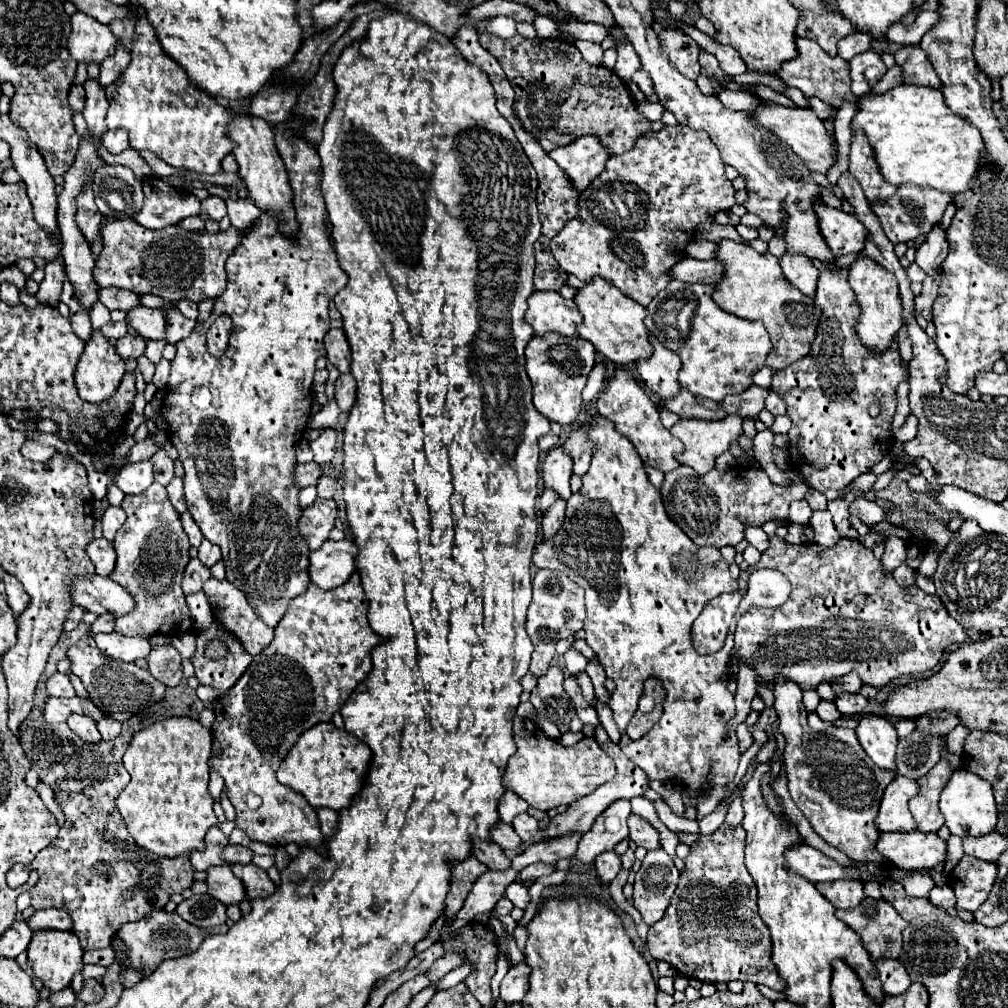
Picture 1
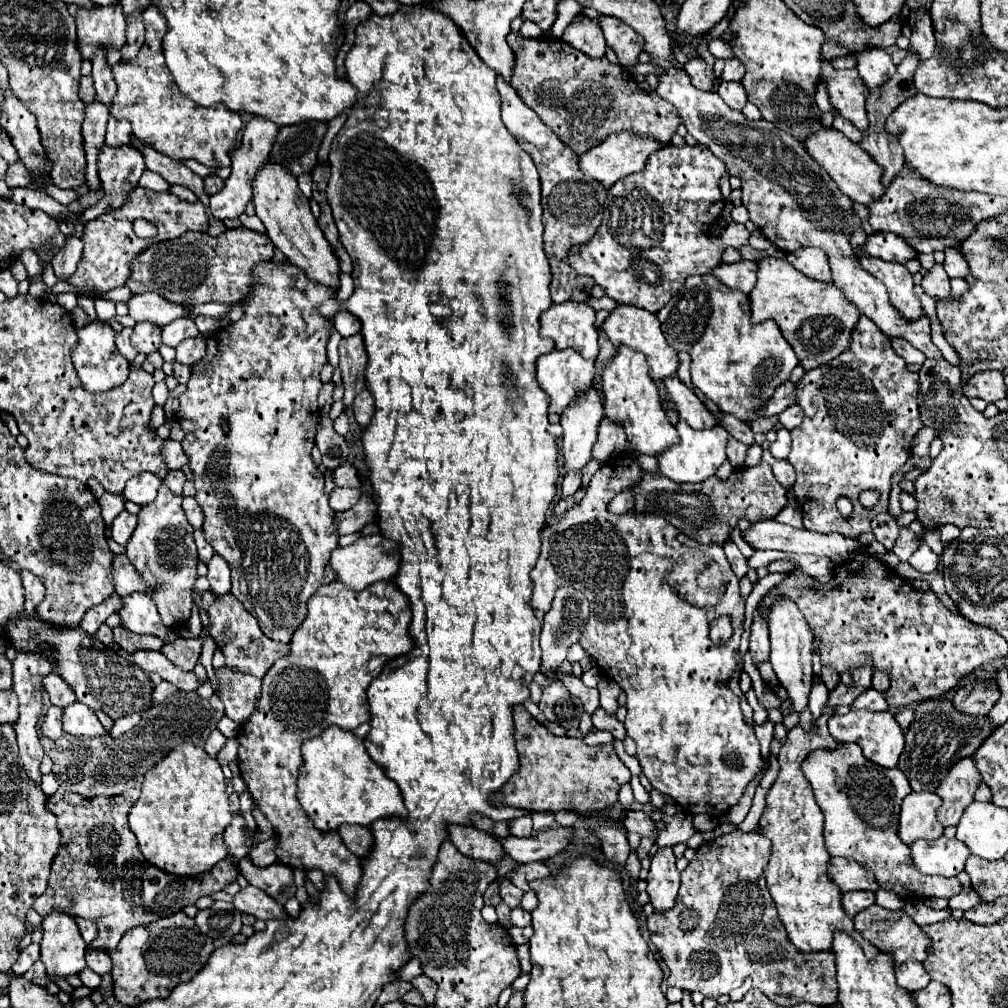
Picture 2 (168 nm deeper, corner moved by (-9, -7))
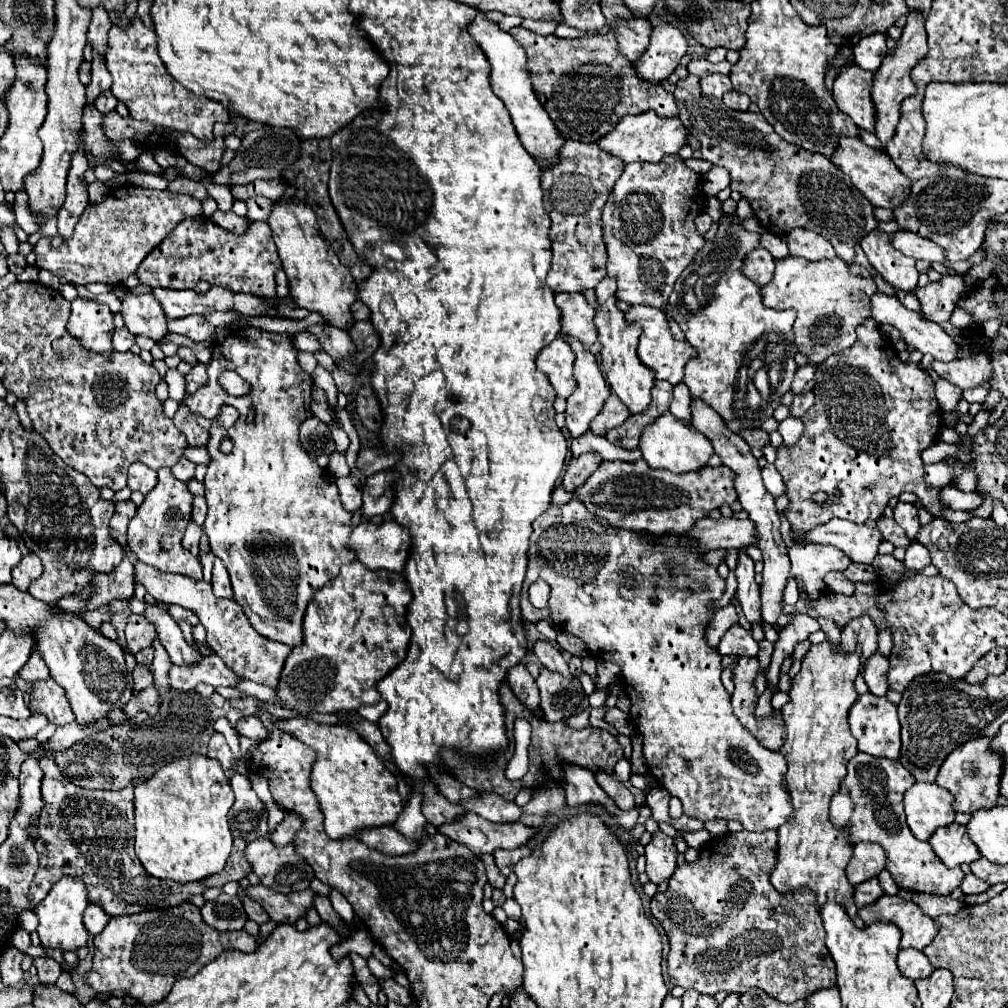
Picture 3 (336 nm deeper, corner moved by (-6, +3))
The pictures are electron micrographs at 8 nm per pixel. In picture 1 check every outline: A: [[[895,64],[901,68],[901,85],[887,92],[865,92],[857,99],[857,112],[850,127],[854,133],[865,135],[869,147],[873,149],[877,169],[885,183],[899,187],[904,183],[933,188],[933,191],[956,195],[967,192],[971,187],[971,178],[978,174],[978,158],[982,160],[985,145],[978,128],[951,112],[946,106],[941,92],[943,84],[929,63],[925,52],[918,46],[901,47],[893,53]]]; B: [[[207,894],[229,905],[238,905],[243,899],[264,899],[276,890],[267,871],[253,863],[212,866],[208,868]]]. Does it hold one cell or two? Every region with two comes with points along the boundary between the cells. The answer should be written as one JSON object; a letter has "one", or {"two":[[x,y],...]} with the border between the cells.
{"A":{"two":[[901,85],[922,85],[933,87],[940,91]]},"B":{"two":[[231,867],[231,871],[240,880],[246,897]]}}

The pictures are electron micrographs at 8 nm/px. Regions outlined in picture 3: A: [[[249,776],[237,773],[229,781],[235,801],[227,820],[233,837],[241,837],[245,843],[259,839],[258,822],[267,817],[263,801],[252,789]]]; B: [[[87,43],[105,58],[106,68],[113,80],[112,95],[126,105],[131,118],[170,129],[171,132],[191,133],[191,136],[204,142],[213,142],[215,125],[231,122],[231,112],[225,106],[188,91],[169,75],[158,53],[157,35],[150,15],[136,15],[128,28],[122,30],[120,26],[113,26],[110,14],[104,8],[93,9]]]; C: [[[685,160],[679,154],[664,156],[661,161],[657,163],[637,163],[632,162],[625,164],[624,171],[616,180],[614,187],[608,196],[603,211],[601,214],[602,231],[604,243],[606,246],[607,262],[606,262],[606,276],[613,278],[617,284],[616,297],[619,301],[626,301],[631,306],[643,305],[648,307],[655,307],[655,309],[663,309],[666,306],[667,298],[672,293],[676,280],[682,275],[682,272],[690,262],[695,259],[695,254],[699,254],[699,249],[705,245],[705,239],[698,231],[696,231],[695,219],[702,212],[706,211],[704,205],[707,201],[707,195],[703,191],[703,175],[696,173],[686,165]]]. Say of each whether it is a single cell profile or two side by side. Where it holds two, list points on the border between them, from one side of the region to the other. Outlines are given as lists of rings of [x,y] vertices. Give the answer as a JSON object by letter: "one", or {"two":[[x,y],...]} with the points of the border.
{"A":"one","B":{"two":[[113,26],[108,31],[107,42],[110,48],[105,58]]},"C":"one"}

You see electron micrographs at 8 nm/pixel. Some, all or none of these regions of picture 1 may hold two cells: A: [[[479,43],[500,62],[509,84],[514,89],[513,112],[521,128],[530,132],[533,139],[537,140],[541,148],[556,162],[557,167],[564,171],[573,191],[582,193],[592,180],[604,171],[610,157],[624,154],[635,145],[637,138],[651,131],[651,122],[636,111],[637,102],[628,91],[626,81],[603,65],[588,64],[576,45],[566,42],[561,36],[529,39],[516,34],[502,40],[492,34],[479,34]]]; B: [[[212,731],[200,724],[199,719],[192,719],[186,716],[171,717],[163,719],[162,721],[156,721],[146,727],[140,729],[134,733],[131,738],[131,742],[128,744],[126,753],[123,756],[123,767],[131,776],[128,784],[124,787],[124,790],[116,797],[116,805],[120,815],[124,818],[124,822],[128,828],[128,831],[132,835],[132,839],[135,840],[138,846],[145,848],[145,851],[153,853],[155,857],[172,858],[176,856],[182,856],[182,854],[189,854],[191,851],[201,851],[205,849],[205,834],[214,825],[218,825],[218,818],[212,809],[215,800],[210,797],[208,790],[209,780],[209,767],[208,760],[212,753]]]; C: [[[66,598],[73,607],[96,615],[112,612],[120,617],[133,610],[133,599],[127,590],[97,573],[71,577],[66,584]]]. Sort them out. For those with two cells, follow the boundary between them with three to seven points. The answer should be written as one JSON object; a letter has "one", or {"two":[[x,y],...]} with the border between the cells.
{"A":{"two":[[547,152],[555,147],[569,143],[577,137],[593,135],[611,156]]},"B":"one","C":"one"}

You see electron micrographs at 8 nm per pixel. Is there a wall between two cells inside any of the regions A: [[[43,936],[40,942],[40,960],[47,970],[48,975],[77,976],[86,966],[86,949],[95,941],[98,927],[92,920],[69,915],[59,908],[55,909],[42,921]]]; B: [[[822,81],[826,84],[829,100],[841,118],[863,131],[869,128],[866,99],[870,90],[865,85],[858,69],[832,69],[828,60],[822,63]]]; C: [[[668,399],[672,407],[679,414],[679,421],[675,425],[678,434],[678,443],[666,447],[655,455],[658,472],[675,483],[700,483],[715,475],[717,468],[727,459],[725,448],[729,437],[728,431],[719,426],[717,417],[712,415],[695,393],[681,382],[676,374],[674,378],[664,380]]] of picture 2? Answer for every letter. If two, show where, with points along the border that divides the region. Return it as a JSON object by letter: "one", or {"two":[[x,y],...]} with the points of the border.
{"A":{"two":[[76,918],[78,930],[88,946]]},"B":"one","C":{"two":[[680,419],[682,418],[694,429],[711,428],[717,424]]}}

